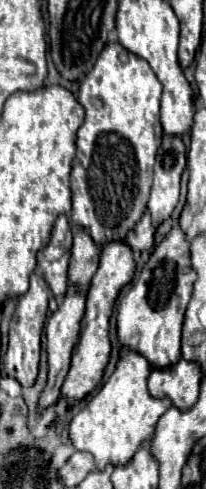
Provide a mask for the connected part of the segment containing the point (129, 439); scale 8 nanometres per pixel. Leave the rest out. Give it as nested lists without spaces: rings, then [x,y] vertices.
[[[126,350],[116,364],[116,370],[106,380],[106,384],[94,394],[94,398],[72,418],[70,440],[76,450],[92,452],[96,458],[96,468],[106,464],[126,464],[140,448],[142,440],[154,434],[156,422],[172,406],[170,400],[150,396],[146,380],[152,372],[150,362],[134,350]]]

